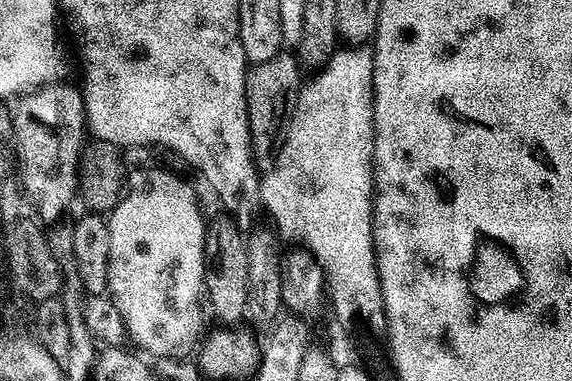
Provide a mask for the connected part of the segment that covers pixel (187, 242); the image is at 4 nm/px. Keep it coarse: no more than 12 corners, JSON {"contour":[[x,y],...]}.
{"contour":[[128,174],[108,297],[143,355],[199,341],[207,219],[182,178]]}

